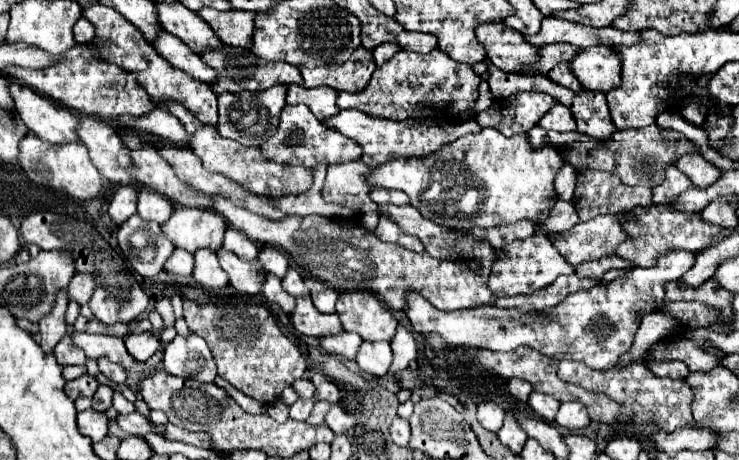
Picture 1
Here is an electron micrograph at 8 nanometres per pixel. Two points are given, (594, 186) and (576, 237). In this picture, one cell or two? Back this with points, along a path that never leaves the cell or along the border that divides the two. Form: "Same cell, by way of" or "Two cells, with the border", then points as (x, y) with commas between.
Two cells, with the border (579, 221), (588, 222), (589, 220), (596, 218), (597, 216), (605, 214), (621, 215)

